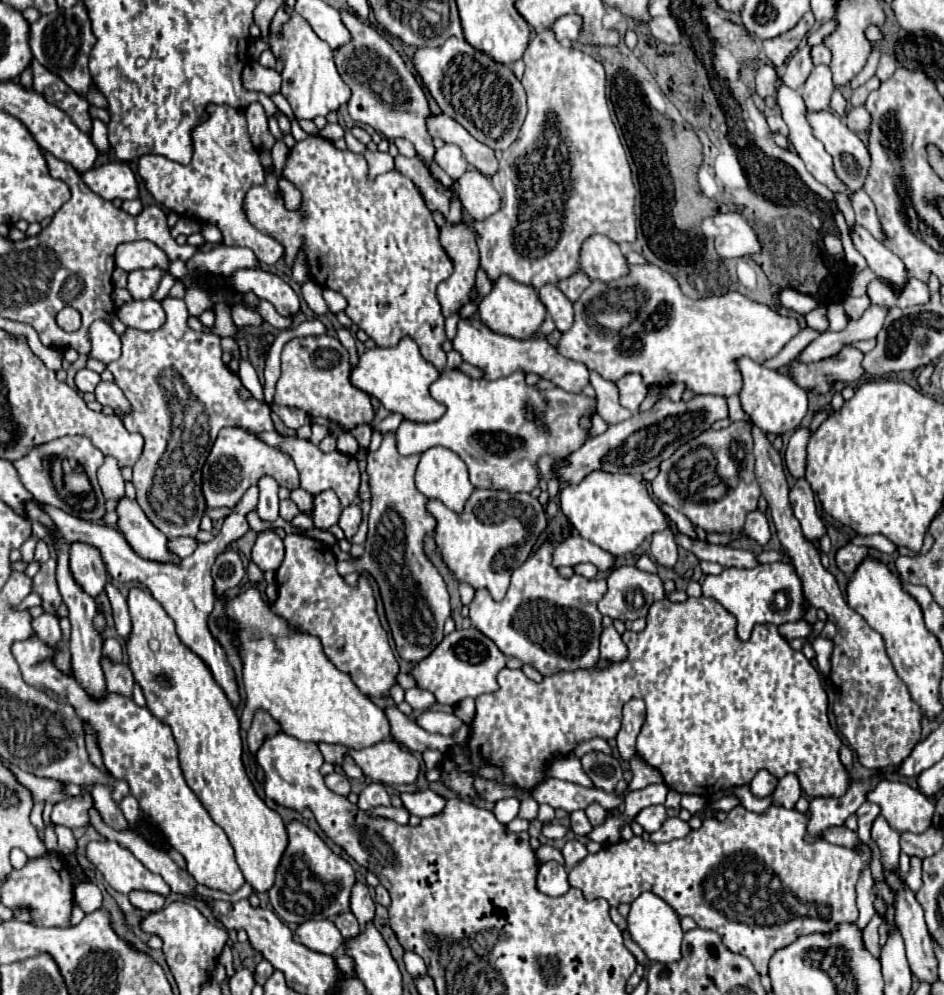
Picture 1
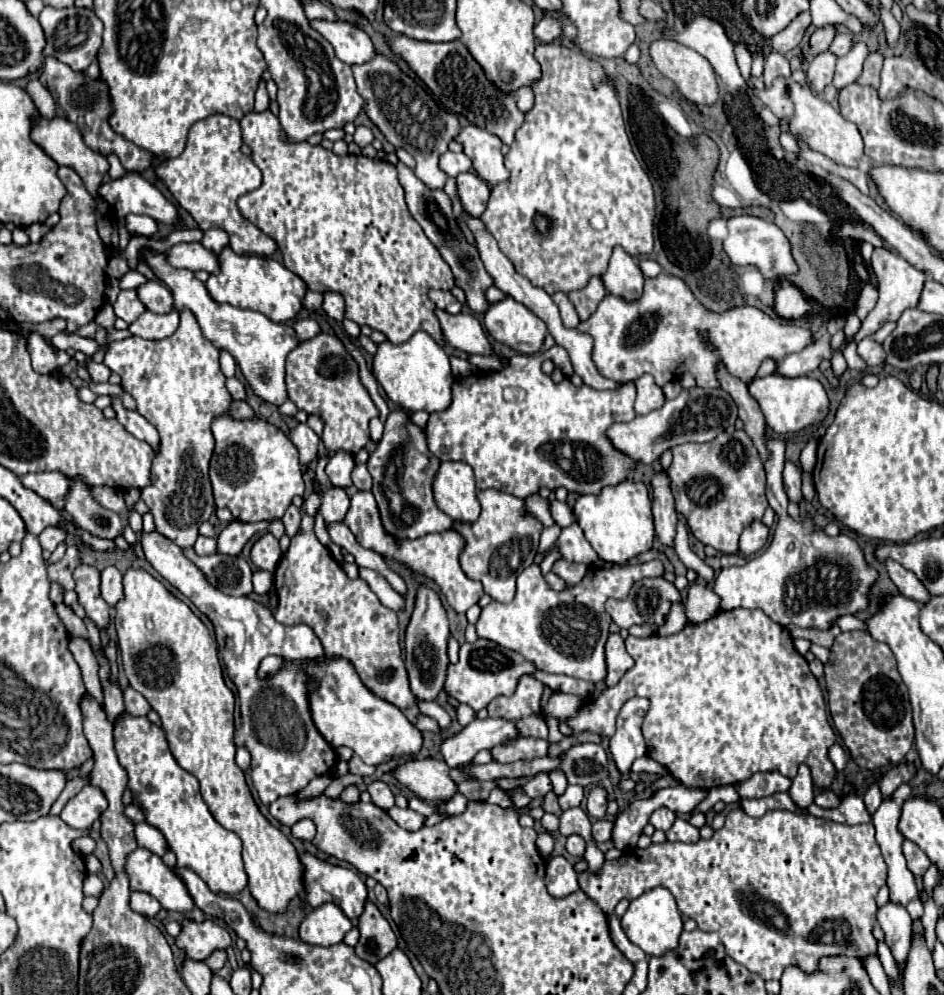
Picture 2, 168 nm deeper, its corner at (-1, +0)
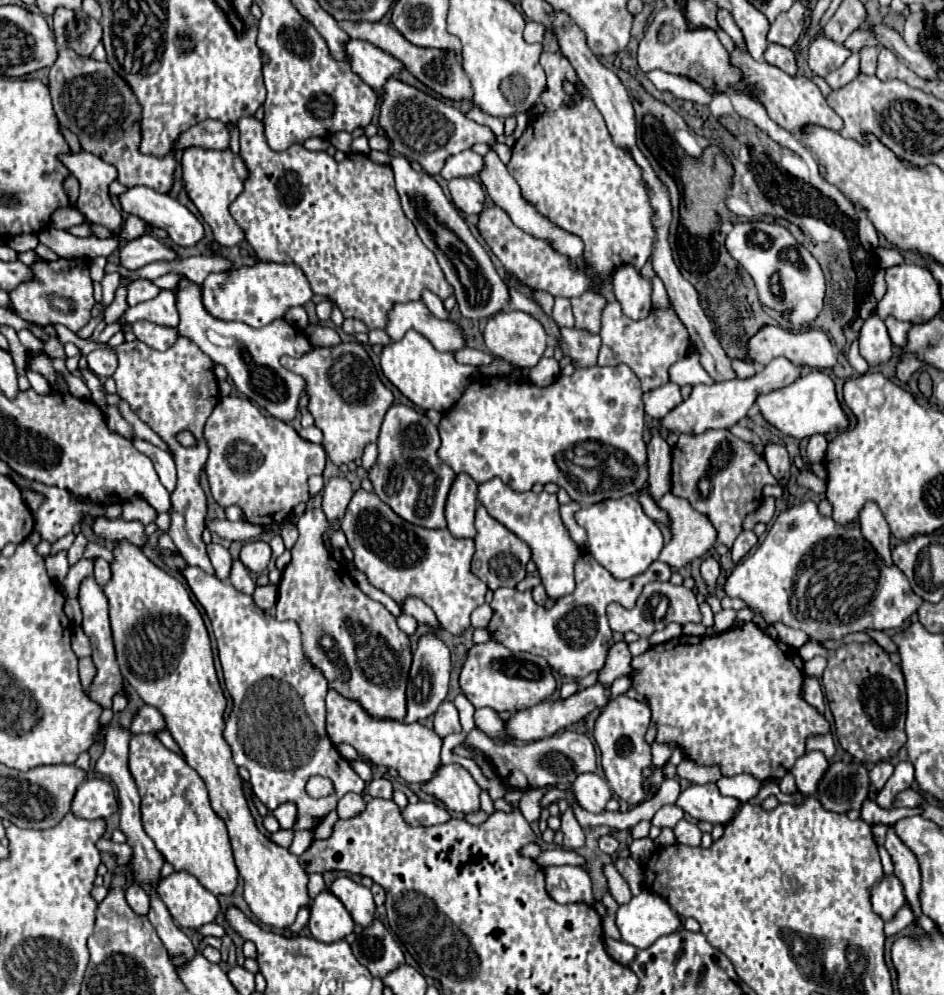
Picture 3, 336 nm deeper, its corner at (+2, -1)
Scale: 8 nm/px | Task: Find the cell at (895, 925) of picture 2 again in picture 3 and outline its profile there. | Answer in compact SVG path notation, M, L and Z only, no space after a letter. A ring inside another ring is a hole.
M884 874L880 884L872 886L870 892L870 902L874 906L874 912L882 916L882 920L890 920L894 918L894 914L904 906L906 896L904 896L904 888L898 880L898 876L894 874Z

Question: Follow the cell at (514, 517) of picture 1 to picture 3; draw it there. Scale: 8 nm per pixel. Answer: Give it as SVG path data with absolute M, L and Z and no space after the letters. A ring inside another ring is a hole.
M478 506L476 510L476 554L472 560L472 572L488 584L490 590L498 590L502 586L514 588L524 576L526 576L526 564L530 560L530 548L516 536L512 534L508 528L504 528L498 520L492 520L492 516L488 516L484 506Z

